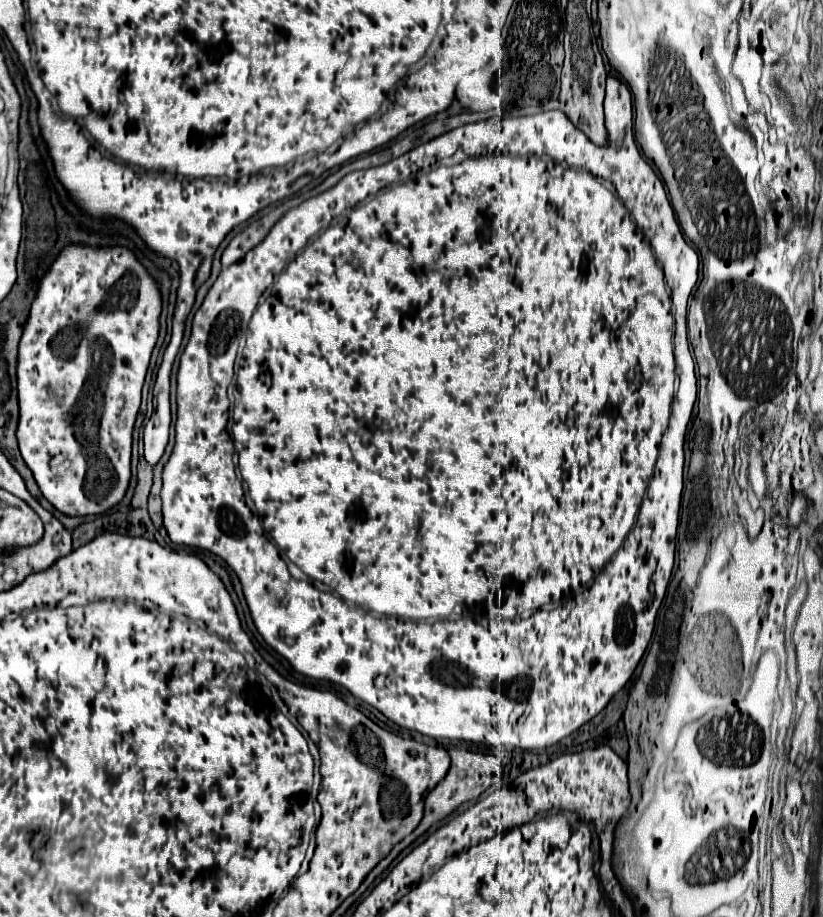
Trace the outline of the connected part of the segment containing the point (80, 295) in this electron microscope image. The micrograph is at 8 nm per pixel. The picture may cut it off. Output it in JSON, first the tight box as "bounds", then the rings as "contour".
{"bounds":[17,244,163,516],"contour":[[[71,244],[63,248],[63,254],[51,262],[43,278],[39,280],[39,290],[29,308],[27,322],[23,326],[23,334],[19,340],[19,354],[17,354],[17,396],[19,396],[19,426],[17,426],[17,442],[21,456],[33,478],[47,498],[51,506],[67,516],[87,516],[99,514],[113,508],[125,496],[131,478],[131,436],[133,424],[139,412],[141,402],[141,386],[145,382],[145,374],[149,368],[151,352],[159,338],[159,316],[161,316],[163,300],[157,280],[149,274],[149,270],[139,262],[139,258],[125,246],[79,246]]]}

